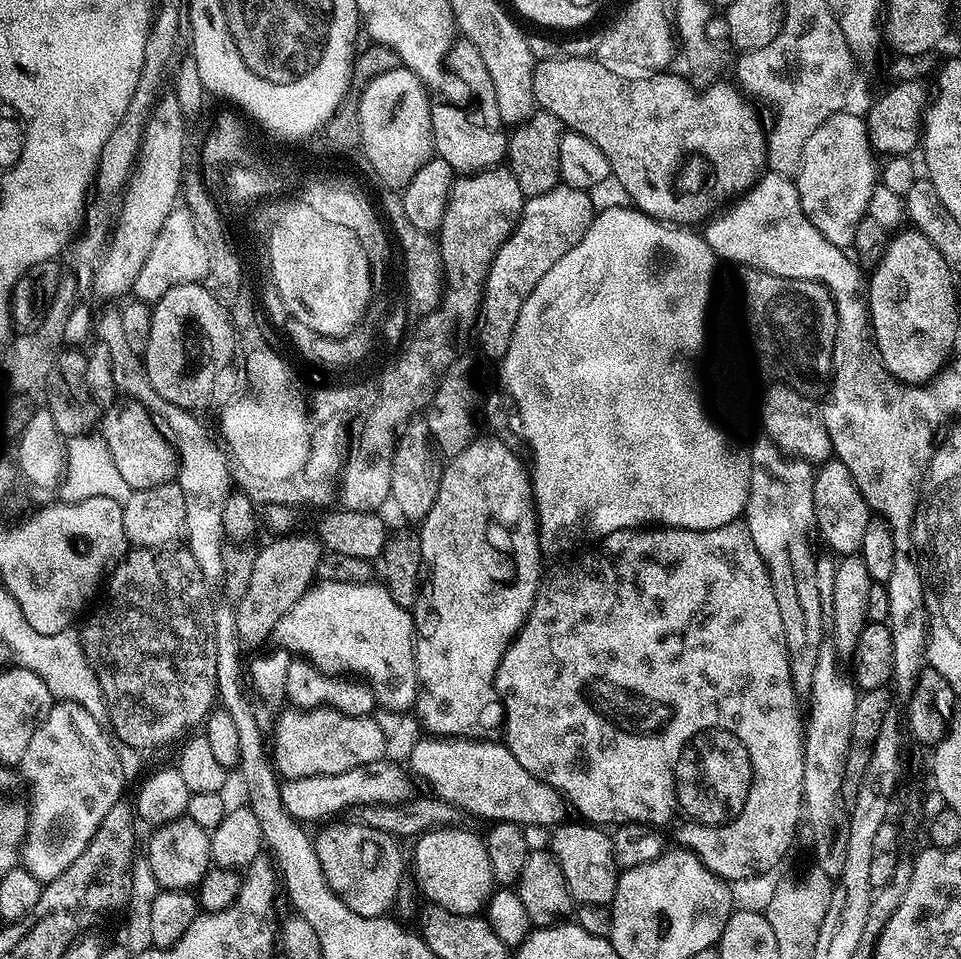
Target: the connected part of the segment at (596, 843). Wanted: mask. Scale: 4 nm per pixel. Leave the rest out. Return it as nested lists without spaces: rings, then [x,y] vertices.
[[[565,822],[551,829],[550,851],[552,857],[562,866],[566,886],[573,901],[582,904],[611,905],[616,896],[616,887],[620,881],[620,872],[616,868],[616,852],[612,849],[612,840],[603,827],[587,822],[572,824]]]

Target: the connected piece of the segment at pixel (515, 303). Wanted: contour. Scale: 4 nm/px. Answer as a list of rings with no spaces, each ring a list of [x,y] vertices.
[[[557,186],[554,190],[546,190],[546,194],[538,194],[525,199],[520,221],[516,223],[515,230],[508,235],[506,242],[496,252],[494,262],[490,266],[489,276],[485,280],[480,301],[478,313],[480,348],[493,362],[504,359],[508,343],[514,334],[514,326],[521,316],[522,306],[530,299],[534,286],[538,286],[538,282],[542,282],[542,278],[546,278],[550,266],[554,266],[554,262],[558,262],[558,258],[562,258],[567,252],[574,250],[574,246],[578,246],[578,242],[582,242],[586,230],[592,224],[593,215],[594,211],[588,193],[577,188]]]

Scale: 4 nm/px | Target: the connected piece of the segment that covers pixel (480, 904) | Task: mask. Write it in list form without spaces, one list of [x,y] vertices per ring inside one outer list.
[[[461,826],[436,828],[433,832],[423,833],[415,841],[416,853],[410,856],[410,868],[416,871],[416,880],[420,883],[420,892],[428,899],[429,905],[445,908],[454,914],[475,916],[487,905],[494,891],[492,875],[490,874],[490,857],[486,855],[483,839],[472,832],[467,832]]]

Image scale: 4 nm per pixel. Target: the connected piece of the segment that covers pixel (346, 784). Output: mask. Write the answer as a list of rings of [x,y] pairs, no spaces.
[[[385,758],[378,762],[370,762],[366,766],[354,766],[354,770],[342,770],[342,774],[318,774],[310,778],[284,780],[280,785],[284,809],[295,820],[301,822],[324,822],[329,818],[339,817],[336,815],[347,808],[359,810],[366,804],[401,804],[413,799],[414,796],[413,777],[405,765],[404,768],[400,764],[395,764],[392,758]]]

